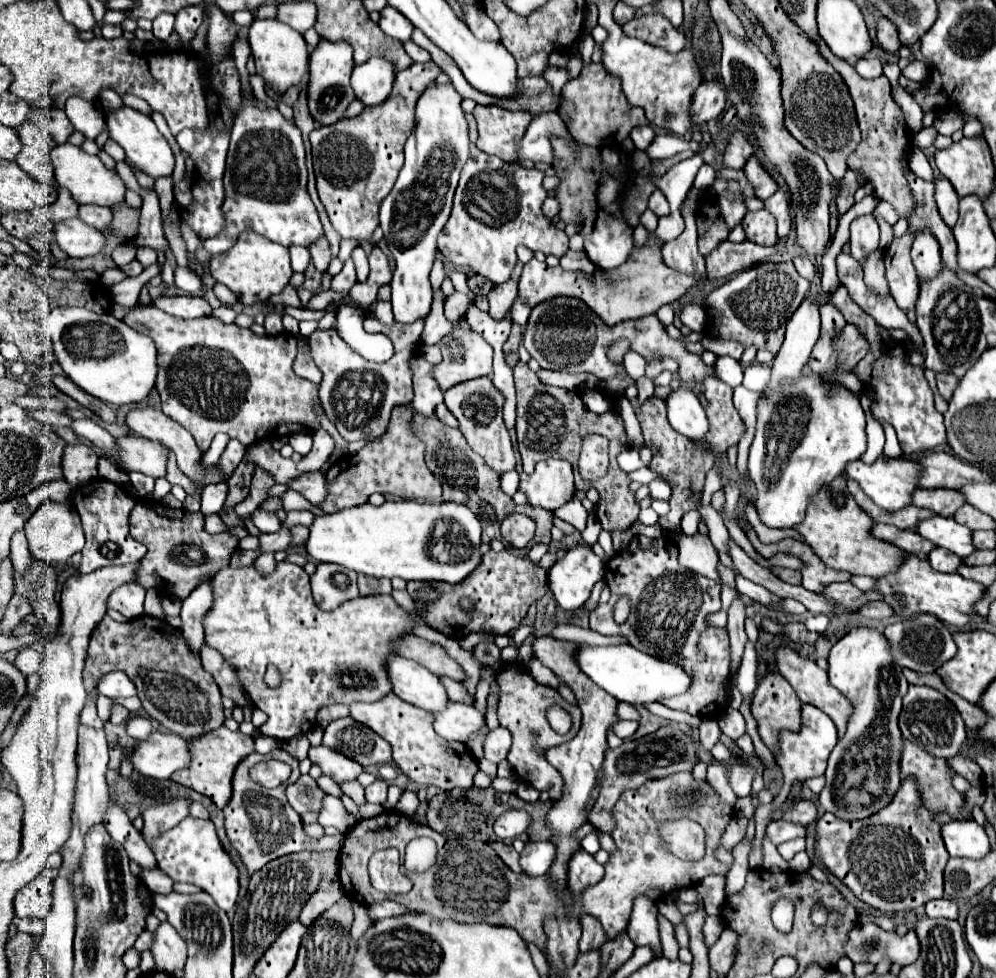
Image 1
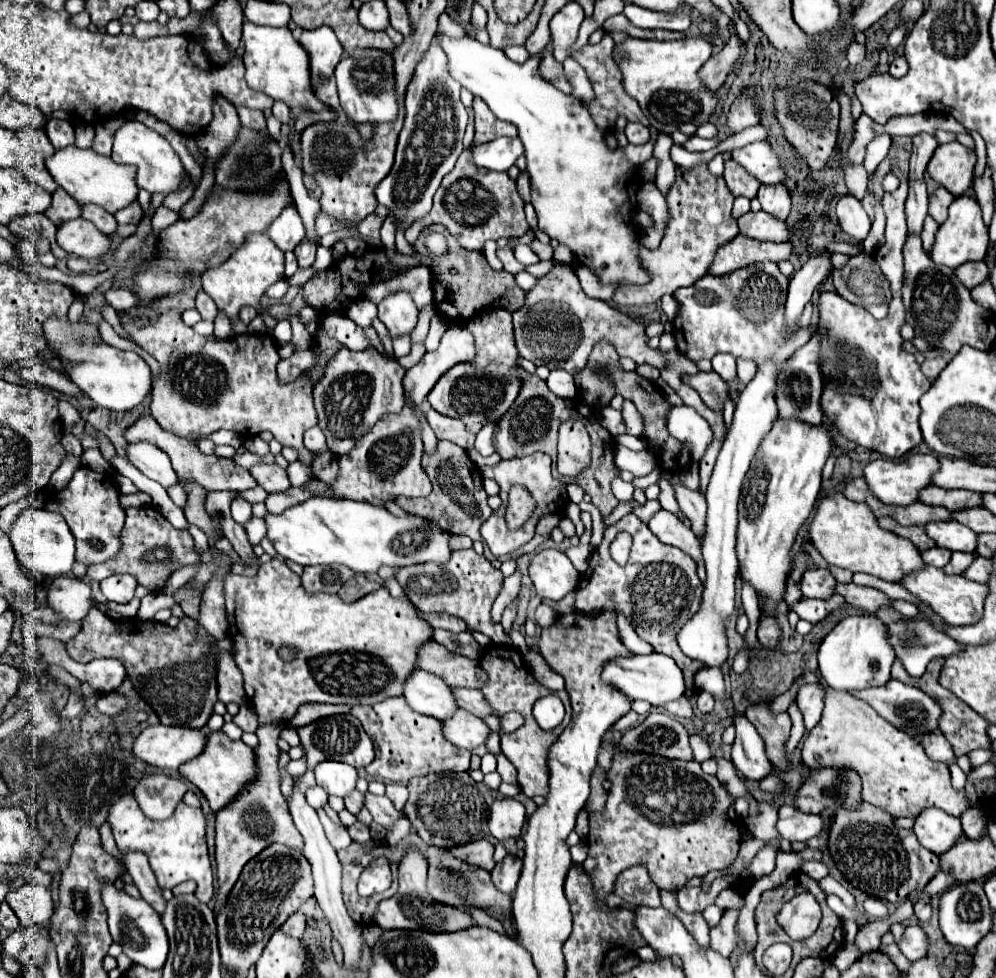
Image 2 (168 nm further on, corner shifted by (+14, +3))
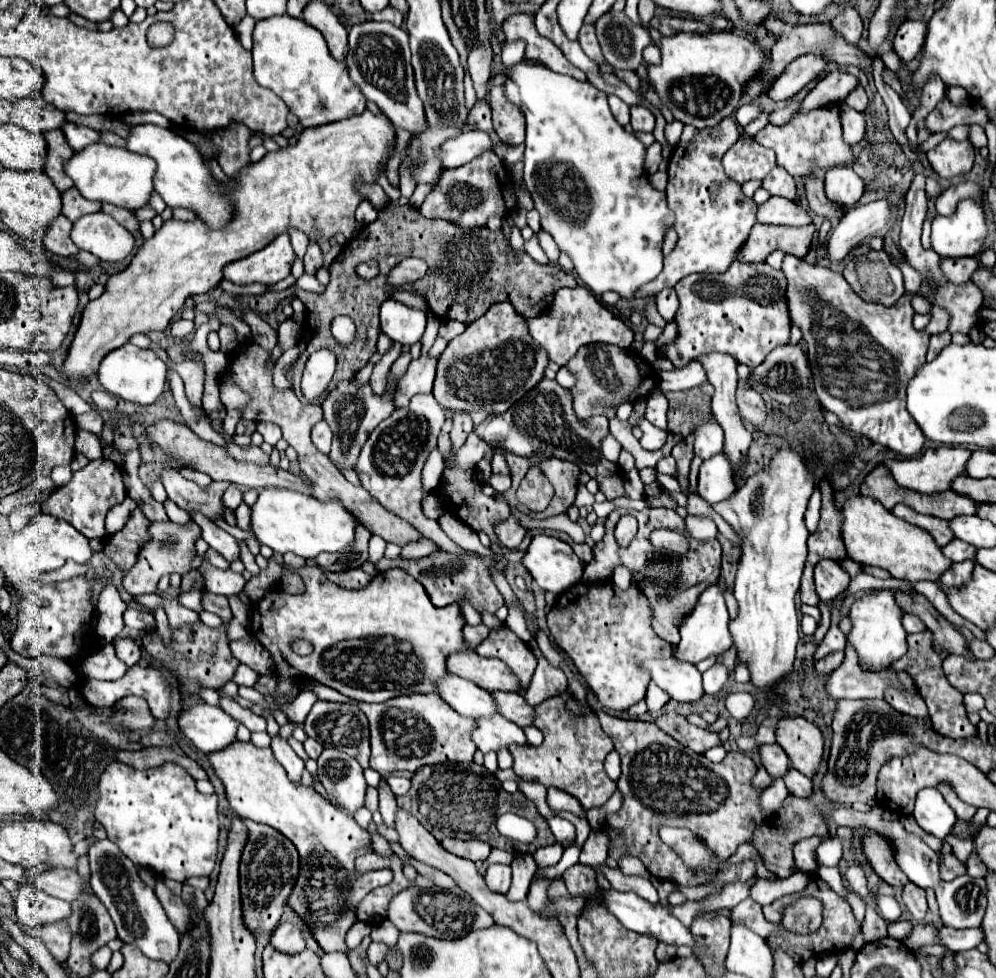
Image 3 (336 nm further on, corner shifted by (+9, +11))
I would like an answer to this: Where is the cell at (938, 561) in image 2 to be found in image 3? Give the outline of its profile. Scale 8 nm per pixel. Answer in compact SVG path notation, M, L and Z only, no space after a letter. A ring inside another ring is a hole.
M952 540L948 546L942 548L942 552L954 562L964 562L964 560L974 560L978 548L972 544L966 544L962 540Z

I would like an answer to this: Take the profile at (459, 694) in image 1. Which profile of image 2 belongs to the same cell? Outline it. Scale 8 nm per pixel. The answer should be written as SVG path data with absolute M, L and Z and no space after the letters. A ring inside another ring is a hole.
M451 688L453 692L453 698L457 702L459 708L479 716L479 718L485 718L493 712L489 712L489 706L485 704L485 698L481 696L479 690L471 690L471 688Z

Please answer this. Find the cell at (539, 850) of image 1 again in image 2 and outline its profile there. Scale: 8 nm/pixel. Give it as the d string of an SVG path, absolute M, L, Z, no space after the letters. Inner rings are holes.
M507 854L501 862L497 862L497 866L491 872L493 884L505 894L513 894L521 876L521 868L523 868L523 860L515 854Z

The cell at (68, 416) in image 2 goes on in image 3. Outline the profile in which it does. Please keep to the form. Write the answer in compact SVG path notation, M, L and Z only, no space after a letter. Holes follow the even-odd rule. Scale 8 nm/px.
M90 410L90 412L86 412L86 414L76 416L76 426L82 428L82 430L100 434L100 432L102 432L102 426L104 426L104 420L102 420L102 416L100 416L98 410Z

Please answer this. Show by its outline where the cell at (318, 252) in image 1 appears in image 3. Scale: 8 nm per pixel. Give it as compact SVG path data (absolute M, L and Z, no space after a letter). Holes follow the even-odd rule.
M310 242L308 246L308 252L304 256L304 266L306 266L306 274L316 274L316 270L322 266L324 258L322 258L322 252L320 252L320 246L316 242Z

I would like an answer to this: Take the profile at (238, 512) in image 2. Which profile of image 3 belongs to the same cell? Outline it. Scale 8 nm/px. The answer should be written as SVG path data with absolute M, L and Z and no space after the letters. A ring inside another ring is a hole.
M230 484L228 486L228 490L224 492L224 506L226 508L232 508L232 510L236 510L240 504L242 504L242 490L238 488L238 486L234 486L234 484Z

